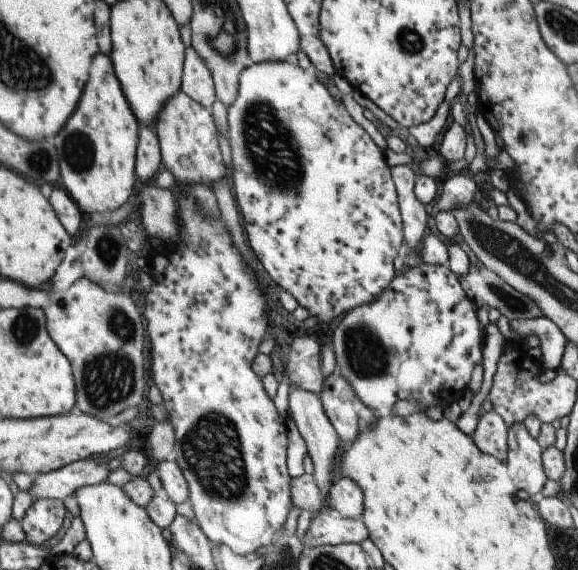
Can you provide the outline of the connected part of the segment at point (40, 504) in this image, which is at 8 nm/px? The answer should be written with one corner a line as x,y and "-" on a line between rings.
38,499
26,511
22,526
29,543
40,545
67,528
70,513
62,499

